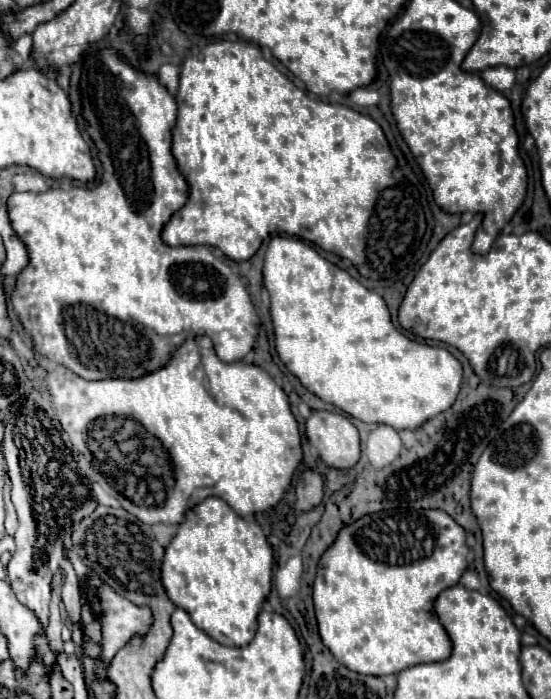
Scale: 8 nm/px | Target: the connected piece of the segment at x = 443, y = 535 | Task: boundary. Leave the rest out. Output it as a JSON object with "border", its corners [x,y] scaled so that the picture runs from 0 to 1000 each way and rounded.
{"border":[[[711,728],[646,742],[617,757],[610,774],[581,797],[570,831],[570,874],[584,920],[635,960],[657,966],[711,966],[759,948],[806,946],[817,937],[817,914],[799,894],[784,860],[799,845],[831,834],[846,817],[842,757],[806,731]]]}

